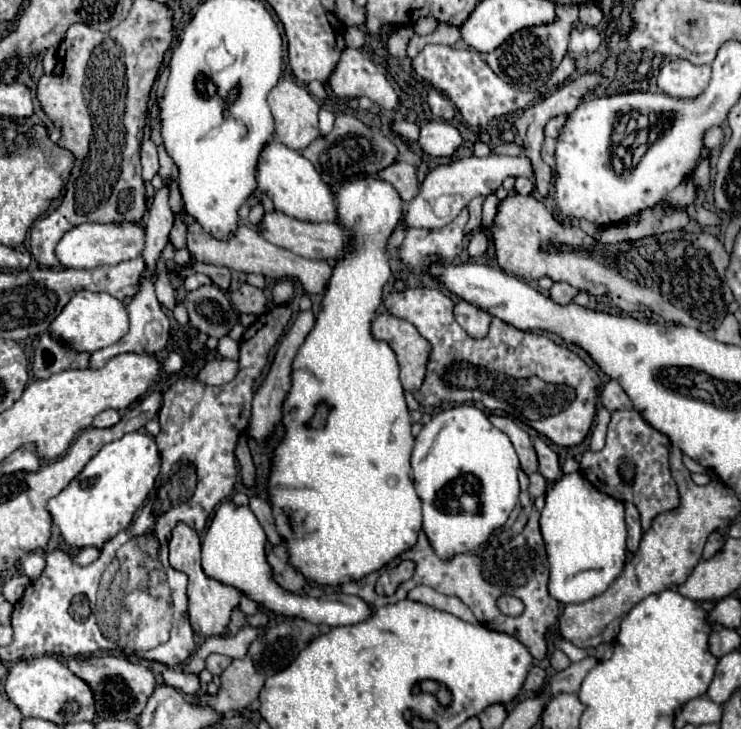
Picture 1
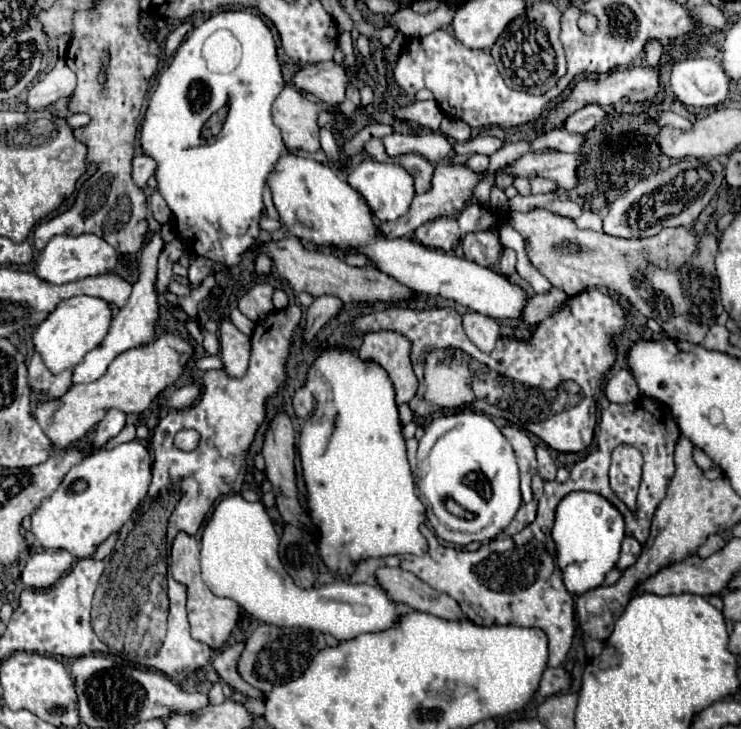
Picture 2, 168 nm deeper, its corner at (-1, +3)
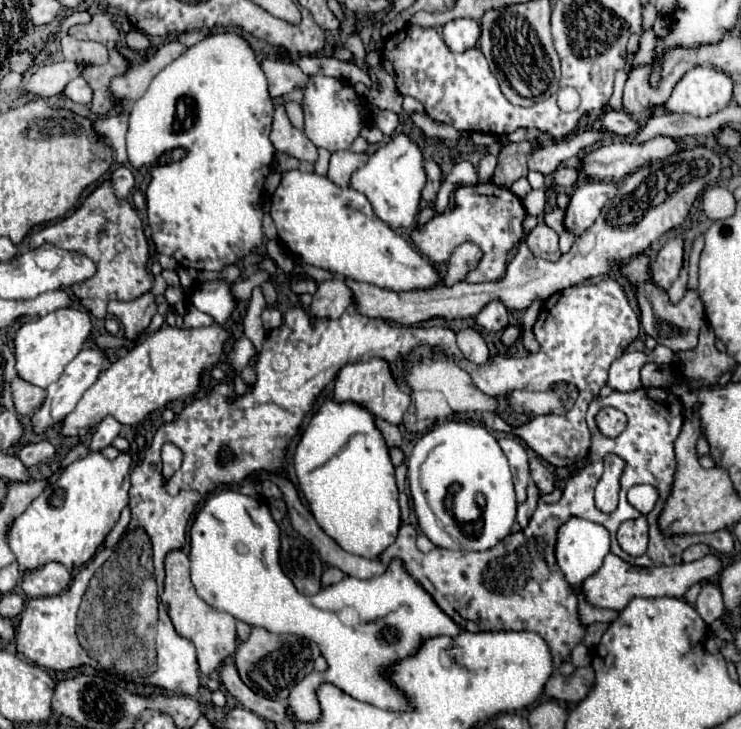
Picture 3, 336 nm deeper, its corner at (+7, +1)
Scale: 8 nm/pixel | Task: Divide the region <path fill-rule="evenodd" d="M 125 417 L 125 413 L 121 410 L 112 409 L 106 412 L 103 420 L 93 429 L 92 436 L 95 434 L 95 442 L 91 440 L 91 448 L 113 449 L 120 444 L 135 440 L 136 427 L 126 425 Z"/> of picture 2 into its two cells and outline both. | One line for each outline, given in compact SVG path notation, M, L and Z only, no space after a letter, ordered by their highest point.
M112 409L106 412L103 420L94 427L92 436L95 434L95 442L91 440L91 448L97 449L107 445L108 440L118 436L126 426L126 415L121 410Z
M134 425L124 426L120 434L118 436L115 436L115 438L111 438L111 440L108 440L107 445L104 448L113 449L120 444L132 442L136 439L135 428L136 427Z

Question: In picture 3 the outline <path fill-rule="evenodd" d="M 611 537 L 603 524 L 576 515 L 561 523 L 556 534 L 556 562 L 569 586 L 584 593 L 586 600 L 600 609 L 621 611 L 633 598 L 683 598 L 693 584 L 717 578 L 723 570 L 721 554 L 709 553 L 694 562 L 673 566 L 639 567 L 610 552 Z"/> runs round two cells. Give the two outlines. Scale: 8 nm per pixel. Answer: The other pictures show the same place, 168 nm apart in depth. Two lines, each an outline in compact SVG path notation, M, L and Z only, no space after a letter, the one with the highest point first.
M576 515L561 523L556 534L556 562L574 591L577 592L583 582L601 568L605 556L610 552L610 545L609 530L603 524Z
M608 552L601 568L583 582L580 590L584 593L586 600L594 607L621 611L626 608L633 598L683 598L690 586L708 579L717 578L723 567L721 554L715 552L709 553L708 556L694 562L686 563L682 561L673 566L659 567L634 566L613 554L613 552Z

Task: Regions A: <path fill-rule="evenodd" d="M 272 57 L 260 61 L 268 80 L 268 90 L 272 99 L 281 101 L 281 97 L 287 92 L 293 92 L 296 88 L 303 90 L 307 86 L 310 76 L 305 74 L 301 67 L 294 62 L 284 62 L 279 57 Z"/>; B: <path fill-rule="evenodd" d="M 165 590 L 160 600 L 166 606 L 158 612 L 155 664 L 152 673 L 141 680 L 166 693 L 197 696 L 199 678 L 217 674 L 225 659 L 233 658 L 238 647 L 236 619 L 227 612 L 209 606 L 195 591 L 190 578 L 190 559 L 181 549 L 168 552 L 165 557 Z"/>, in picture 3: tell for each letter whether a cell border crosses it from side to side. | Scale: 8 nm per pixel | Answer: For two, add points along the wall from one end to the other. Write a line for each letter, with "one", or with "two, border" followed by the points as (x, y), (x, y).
A: one
B: two, border (166, 609), (174, 629), (194, 645), (198, 670), (201, 676)

